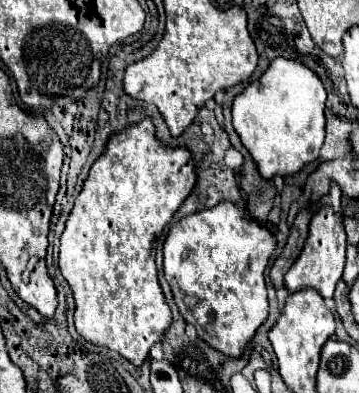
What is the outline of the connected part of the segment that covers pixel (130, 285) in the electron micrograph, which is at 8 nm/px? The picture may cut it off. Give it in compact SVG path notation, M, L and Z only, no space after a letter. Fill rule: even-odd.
M149 119L137 125L113 133L103 155L93 163L89 177L75 201L73 211L67 217L65 231L61 235L59 247L59 269L73 291L75 301L75 329L89 343L107 347L135 367L141 367L149 349L161 343L165 331L171 327L171 309L165 303L163 291L157 281L155 257L151 255L155 237L171 221L173 213L179 209L183 199L191 193L195 185L193 161L187 149L163 147L155 137L155 127Z

